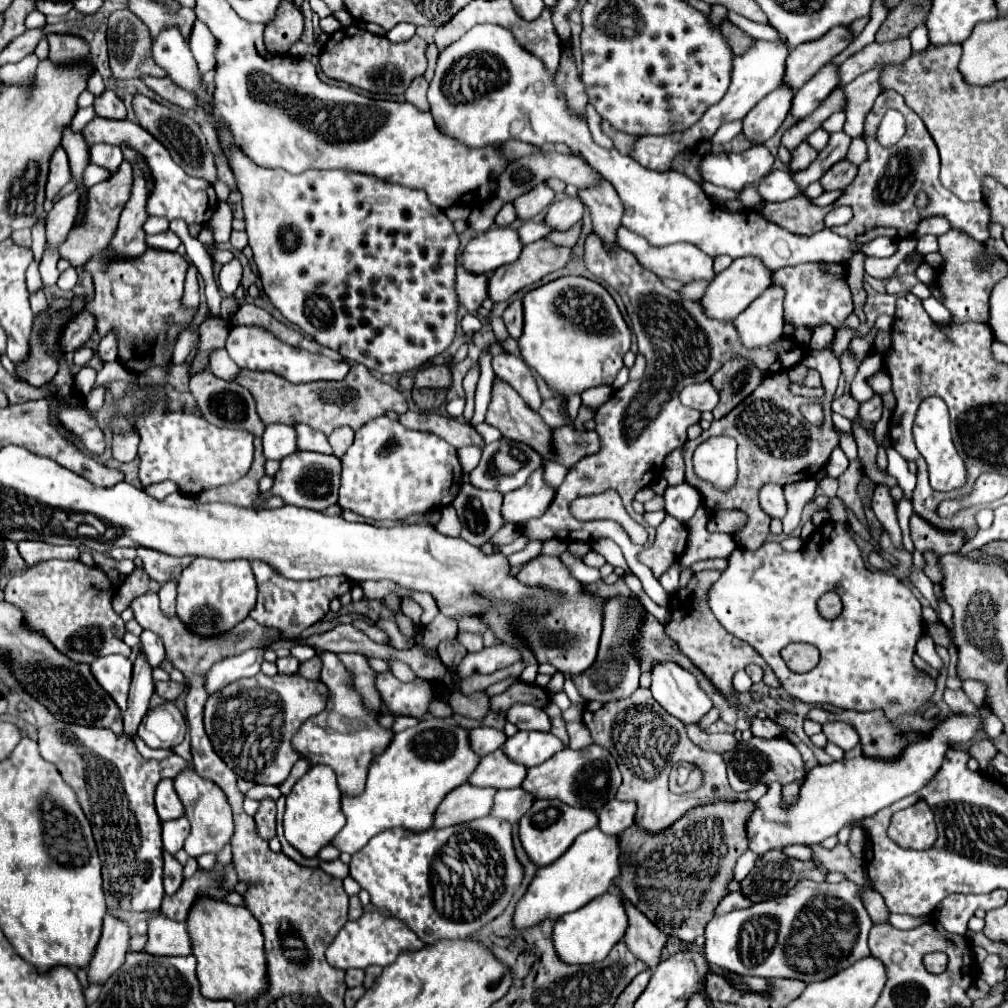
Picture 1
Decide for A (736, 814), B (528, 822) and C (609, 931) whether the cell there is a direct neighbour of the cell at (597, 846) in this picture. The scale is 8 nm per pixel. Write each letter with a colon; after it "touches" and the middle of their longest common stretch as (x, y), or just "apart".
A: touches (622, 860)
B: touches (568, 848)
C: touches (584, 904)

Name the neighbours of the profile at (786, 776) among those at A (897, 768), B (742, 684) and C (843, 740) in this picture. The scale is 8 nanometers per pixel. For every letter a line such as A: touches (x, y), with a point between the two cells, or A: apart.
A: touches (775, 781)
B: apart
C: apart

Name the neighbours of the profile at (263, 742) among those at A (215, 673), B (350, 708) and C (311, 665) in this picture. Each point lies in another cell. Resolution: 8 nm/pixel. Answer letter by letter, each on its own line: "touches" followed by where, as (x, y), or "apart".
A: touches (232, 682)
B: touches (310, 717)
C: touches (307, 677)

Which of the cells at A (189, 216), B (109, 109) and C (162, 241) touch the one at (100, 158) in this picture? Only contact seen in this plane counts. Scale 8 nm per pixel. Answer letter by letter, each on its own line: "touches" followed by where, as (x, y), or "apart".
A: touches (105, 144)
B: apart
C: apart

